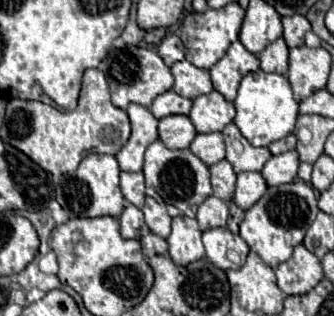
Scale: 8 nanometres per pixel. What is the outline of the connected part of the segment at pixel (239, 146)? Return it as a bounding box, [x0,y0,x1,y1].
[224,124,272,172]

